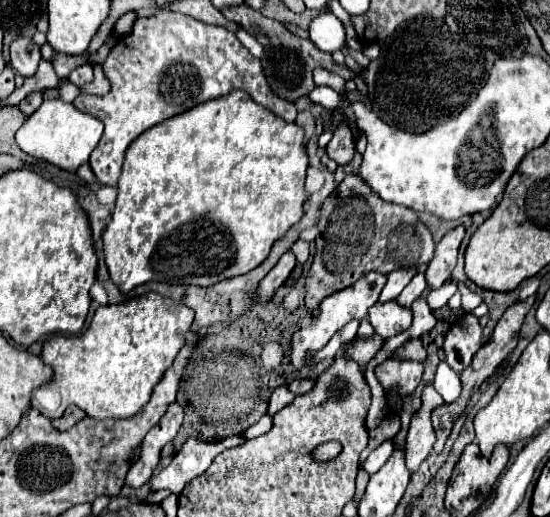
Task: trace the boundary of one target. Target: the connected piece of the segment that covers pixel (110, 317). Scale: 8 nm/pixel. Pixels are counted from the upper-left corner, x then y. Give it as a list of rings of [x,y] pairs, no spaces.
[[[146,293],[118,305],[104,305],[96,309],[96,315],[82,335],[52,335],[42,347],[42,361],[54,369],[48,389],[60,393],[60,405],[48,417],[60,417],[68,405],[80,407],[94,419],[124,419],[132,417],[150,399],[152,387],[160,381],[162,373],[170,367],[174,357],[184,345],[186,333],[194,321],[194,311],[182,303],[176,303],[158,293]]]

